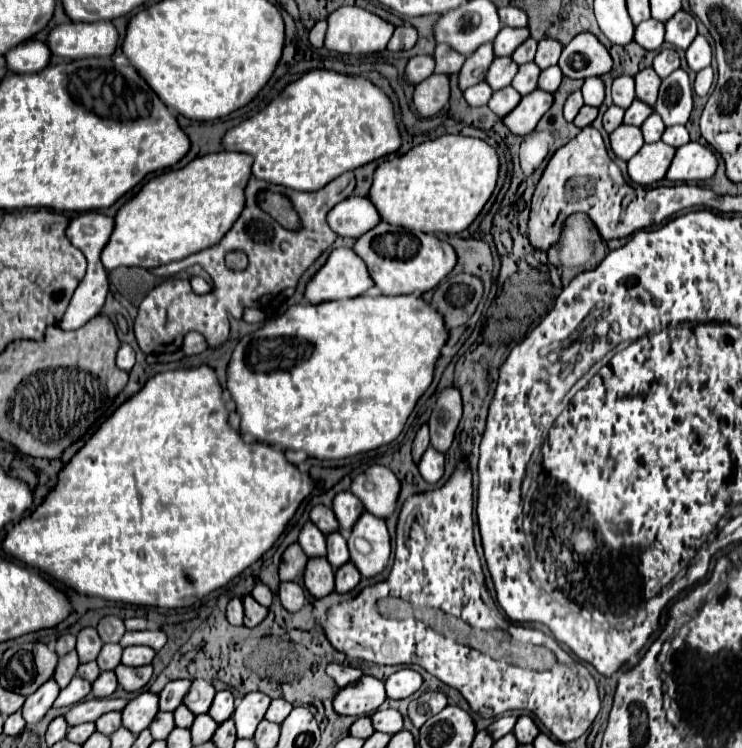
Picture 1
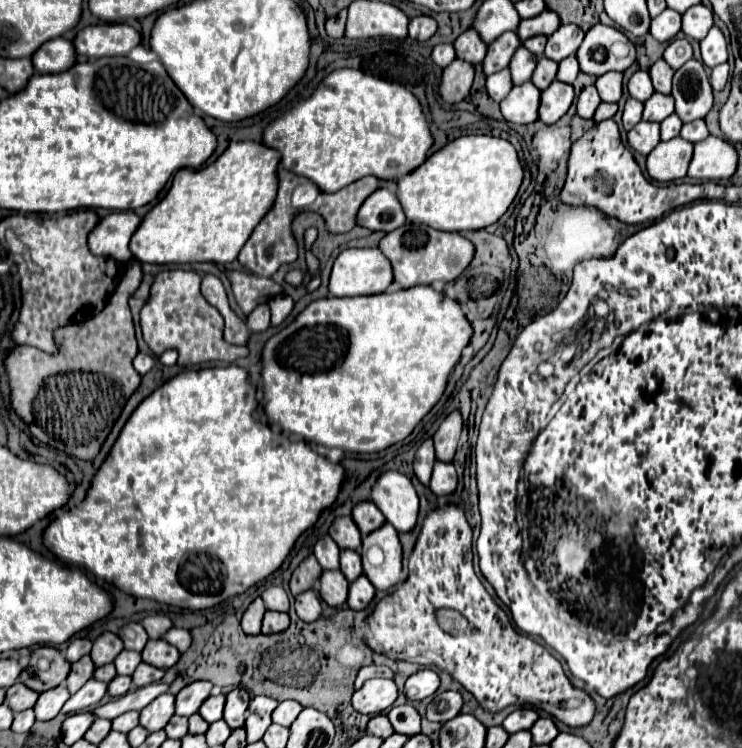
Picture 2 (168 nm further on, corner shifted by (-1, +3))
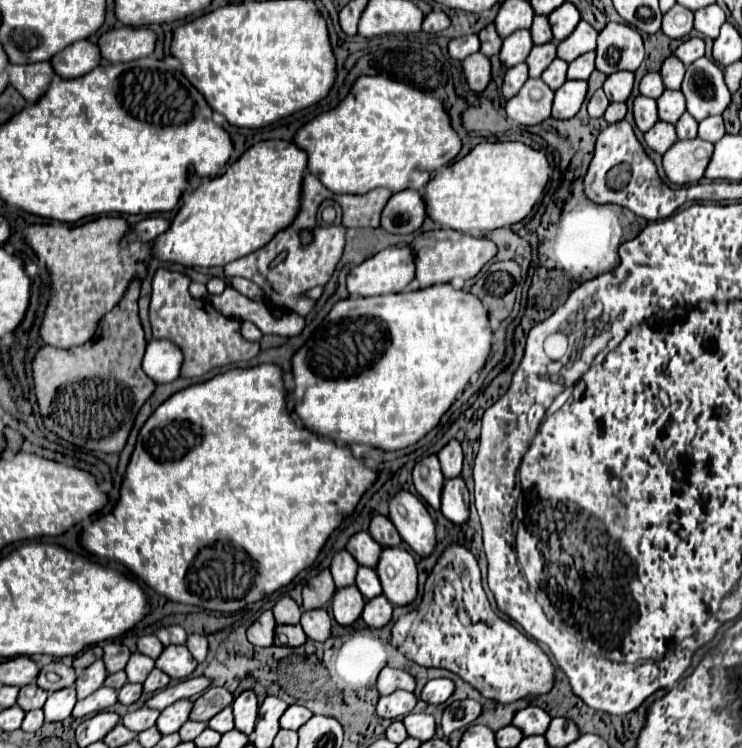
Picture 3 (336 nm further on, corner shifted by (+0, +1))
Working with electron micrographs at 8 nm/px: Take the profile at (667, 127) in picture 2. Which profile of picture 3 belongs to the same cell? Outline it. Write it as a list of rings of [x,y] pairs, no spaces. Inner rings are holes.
[[[685,112],[685,114],[677,120],[675,130],[677,130],[677,138],[679,138],[679,140],[683,140],[683,138],[695,138],[695,136],[697,136],[697,120],[695,120],[689,112]]]

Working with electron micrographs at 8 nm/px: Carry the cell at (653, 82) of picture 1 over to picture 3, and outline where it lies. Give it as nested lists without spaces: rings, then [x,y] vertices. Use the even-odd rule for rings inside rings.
[[[669,56],[669,58],[663,62],[659,74],[661,74],[661,78],[663,78],[665,88],[669,88],[669,90],[679,90],[679,88],[681,88],[683,74],[685,74],[685,66],[683,66],[675,56]]]

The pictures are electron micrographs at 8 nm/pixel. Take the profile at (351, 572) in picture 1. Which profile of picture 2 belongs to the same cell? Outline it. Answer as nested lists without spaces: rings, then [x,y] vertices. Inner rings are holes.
[[[360,576],[350,584],[350,596],[348,596],[348,606],[352,610],[364,610],[370,606],[370,602],[376,596],[376,588],[368,582],[368,578]]]

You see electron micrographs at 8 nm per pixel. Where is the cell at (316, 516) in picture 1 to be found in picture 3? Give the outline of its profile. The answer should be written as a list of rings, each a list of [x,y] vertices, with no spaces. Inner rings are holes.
[[[357,532],[347,540],[345,550],[359,560],[359,564],[375,568],[375,560],[379,560],[379,544],[369,536],[369,532]]]

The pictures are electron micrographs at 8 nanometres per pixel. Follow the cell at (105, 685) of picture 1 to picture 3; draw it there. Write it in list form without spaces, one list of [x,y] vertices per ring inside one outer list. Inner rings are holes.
[[[127,682],[127,684],[119,690],[119,702],[125,704],[125,706],[133,704],[133,702],[141,696],[141,690],[143,690],[141,684],[129,684],[129,682]]]

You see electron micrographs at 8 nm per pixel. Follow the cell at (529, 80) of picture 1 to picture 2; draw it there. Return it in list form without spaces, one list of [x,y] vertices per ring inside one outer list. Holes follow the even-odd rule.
[[[546,56],[540,58],[536,70],[534,70],[534,76],[532,76],[532,82],[540,88],[540,90],[546,90],[552,80],[556,78],[556,70],[558,70],[558,64],[554,60],[548,60]]]

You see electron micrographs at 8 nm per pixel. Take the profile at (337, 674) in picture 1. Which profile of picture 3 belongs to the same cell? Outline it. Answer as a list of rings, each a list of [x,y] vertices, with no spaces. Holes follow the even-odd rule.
[[[385,666],[379,672],[379,676],[377,676],[375,688],[377,688],[379,694],[387,694],[387,692],[393,692],[393,690],[413,690],[415,688],[415,680],[405,670],[397,670],[397,668]]]

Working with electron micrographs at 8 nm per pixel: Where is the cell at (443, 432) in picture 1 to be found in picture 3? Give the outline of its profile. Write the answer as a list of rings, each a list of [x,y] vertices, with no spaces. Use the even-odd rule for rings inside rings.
[[[457,440],[447,442],[441,450],[439,450],[439,462],[441,462],[441,470],[445,478],[455,478],[461,474],[461,464],[463,464],[463,452],[461,452],[461,444]]]

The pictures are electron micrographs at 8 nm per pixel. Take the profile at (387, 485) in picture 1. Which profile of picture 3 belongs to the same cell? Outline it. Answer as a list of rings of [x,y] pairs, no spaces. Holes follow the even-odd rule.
[[[399,490],[389,502],[389,520],[395,524],[399,536],[419,554],[427,556],[435,548],[435,524],[415,494]]]

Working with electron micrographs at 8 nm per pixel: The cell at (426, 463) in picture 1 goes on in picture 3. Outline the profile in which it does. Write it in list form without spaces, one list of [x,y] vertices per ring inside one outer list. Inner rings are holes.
[[[447,478],[441,492],[441,512],[455,524],[469,518],[469,492],[463,478]]]

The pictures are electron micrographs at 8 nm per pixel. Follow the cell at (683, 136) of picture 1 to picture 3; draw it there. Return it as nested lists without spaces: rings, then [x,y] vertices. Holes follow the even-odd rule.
[[[709,116],[705,120],[699,122],[699,132],[697,136],[701,140],[707,140],[707,142],[715,142],[719,138],[725,136],[725,128],[723,128],[723,118],[721,116]]]

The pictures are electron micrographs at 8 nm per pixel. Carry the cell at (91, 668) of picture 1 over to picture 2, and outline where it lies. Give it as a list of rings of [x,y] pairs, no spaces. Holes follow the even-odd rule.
[[[112,664],[100,666],[100,668],[96,668],[96,672],[94,672],[94,678],[100,680],[100,682],[106,682],[106,684],[108,684],[114,676],[116,676],[116,666],[112,666]]]

